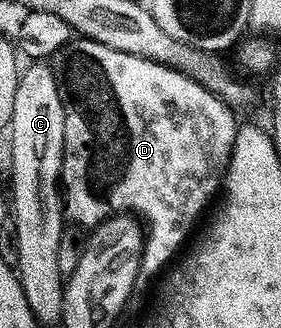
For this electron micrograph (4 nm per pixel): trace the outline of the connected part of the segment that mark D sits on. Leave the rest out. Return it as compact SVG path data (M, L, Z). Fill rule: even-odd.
M70 39L66 45L59 47L59 51L53 53L51 68L57 80L59 95L63 103L63 115L65 116L65 126L63 127L63 147L65 150L61 160L61 180L59 182L60 188L63 190L64 216L74 226L96 227L106 221L108 217L116 217L119 213L136 215L143 222L145 232L145 249L141 252L140 272L146 274L157 273L161 268L164 270L182 252L181 244L188 239L189 232L196 227L197 216L204 211L205 204L213 197L213 192L216 189L218 192L222 188L225 169L229 165L235 135L239 128L239 121L233 118L233 113L229 110L232 108L222 101L216 93L212 93L210 89L199 84L195 78L189 77L177 69L171 69L168 65L161 65L157 61L148 61L146 57L120 53L98 41Z

